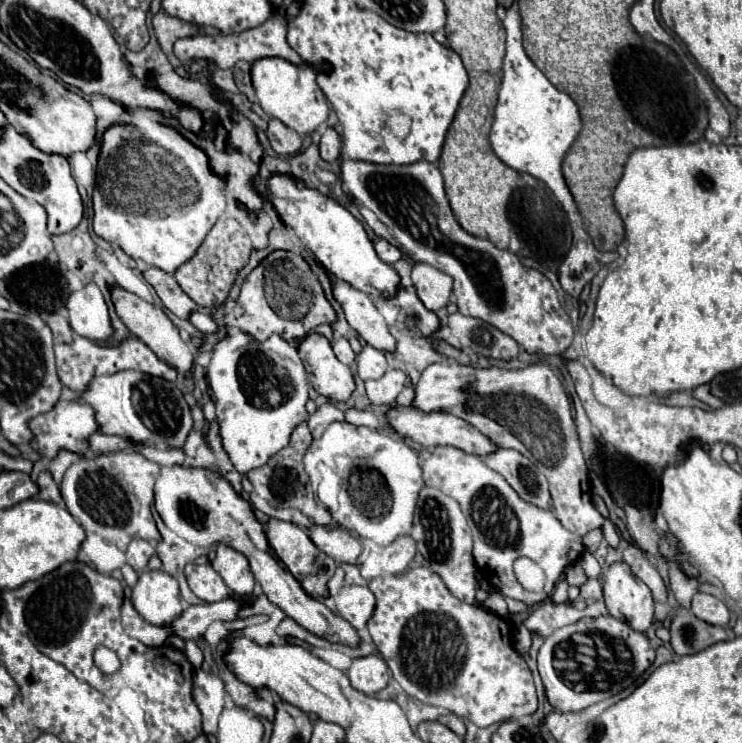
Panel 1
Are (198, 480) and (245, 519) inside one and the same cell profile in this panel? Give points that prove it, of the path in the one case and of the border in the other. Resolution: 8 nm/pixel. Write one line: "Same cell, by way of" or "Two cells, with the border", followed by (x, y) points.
Same cell, by way of (218, 495), (228, 503)

